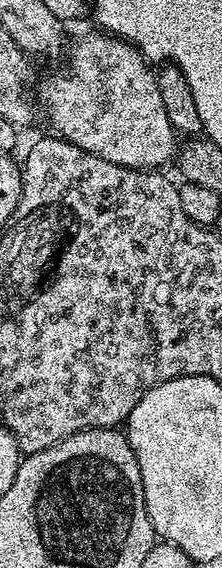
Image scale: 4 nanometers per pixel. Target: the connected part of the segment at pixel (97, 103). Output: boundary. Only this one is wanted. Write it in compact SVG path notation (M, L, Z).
M95 34L84 35L73 45L65 71L48 75L40 83L38 103L48 110L52 127L56 130L53 132L66 142L78 145L78 149L94 153L94 157L102 157L102 161L114 161L114 165L160 169L163 163L171 164L178 151L178 135L172 128L170 118L166 117L156 80L157 72L152 69L148 71L149 64L138 47L115 35Z

